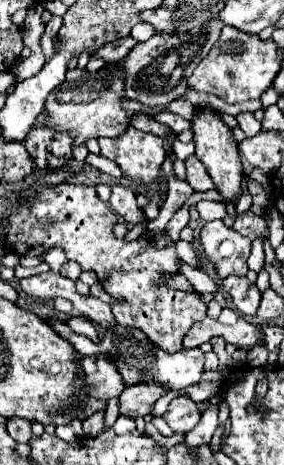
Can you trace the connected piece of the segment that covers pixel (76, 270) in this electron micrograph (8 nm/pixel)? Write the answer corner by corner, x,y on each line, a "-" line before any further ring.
73,260
65,262
65,264
63,264
63,268
61,268
61,274
63,274
63,276
67,276
67,278
71,278
71,280
75,280
75,282
79,280
81,272
83,272
83,270
81,270
81,266
79,266
77,262
73,262

